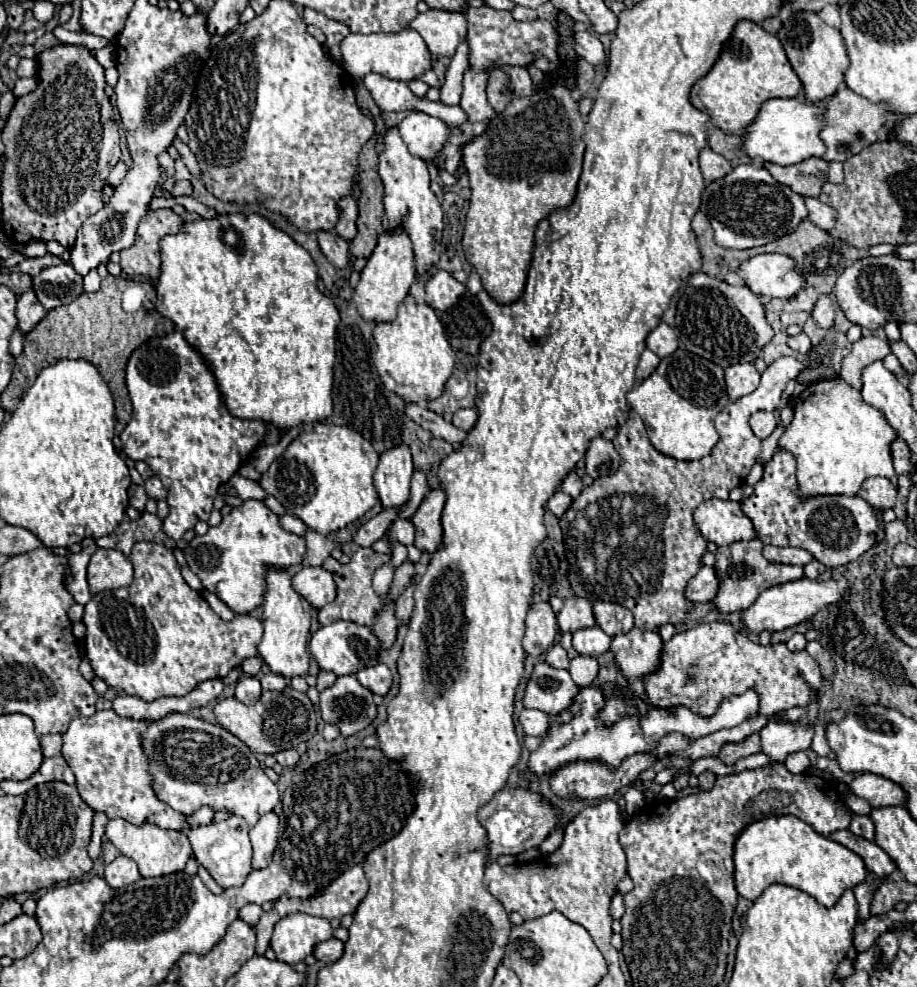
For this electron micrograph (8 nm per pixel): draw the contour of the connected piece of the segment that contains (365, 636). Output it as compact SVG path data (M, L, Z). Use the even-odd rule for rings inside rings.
M343 619L335 621L327 627L321 627L311 637L309 649L311 649L313 657L317 659L319 667L325 671L333 671L335 675L353 675L359 669L365 669L365 667L379 663L379 657L383 655L383 645L369 627L357 625L353 621L343 621Z

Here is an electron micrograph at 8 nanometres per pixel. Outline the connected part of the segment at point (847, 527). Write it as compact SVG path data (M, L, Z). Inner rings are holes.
M783 449L777 451L775 457L765 465L763 479L753 487L753 495L741 503L745 517L751 519L757 531L757 537L765 545L807 549L829 569L847 565L871 549L879 525L873 507L857 495L815 495L801 499L795 471L795 455Z

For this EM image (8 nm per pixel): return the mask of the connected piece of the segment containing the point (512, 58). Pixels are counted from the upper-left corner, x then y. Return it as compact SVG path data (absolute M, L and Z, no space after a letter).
M479 7L467 9L467 21L469 21L469 45L471 45L471 53L469 53L469 69L463 75L463 93L461 93L461 103L459 107L467 113L469 121L483 121L487 123L489 119L493 119L497 113L489 107L489 101L485 97L485 87L487 87L487 75L493 67L499 65L521 65L525 67L527 63L533 61L535 55L545 55L549 61L557 63L557 45L559 45L559 37L557 37L557 29L553 25L553 21L549 19L535 19L535 21L527 21L527 23L517 23L513 21L509 11L495 11L491 7Z

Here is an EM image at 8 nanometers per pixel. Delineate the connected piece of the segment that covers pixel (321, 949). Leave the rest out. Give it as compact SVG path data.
M335 937L323 941L323 943L317 943L315 949L313 949L313 957L319 959L321 963L335 963L339 957L343 955L343 943Z

